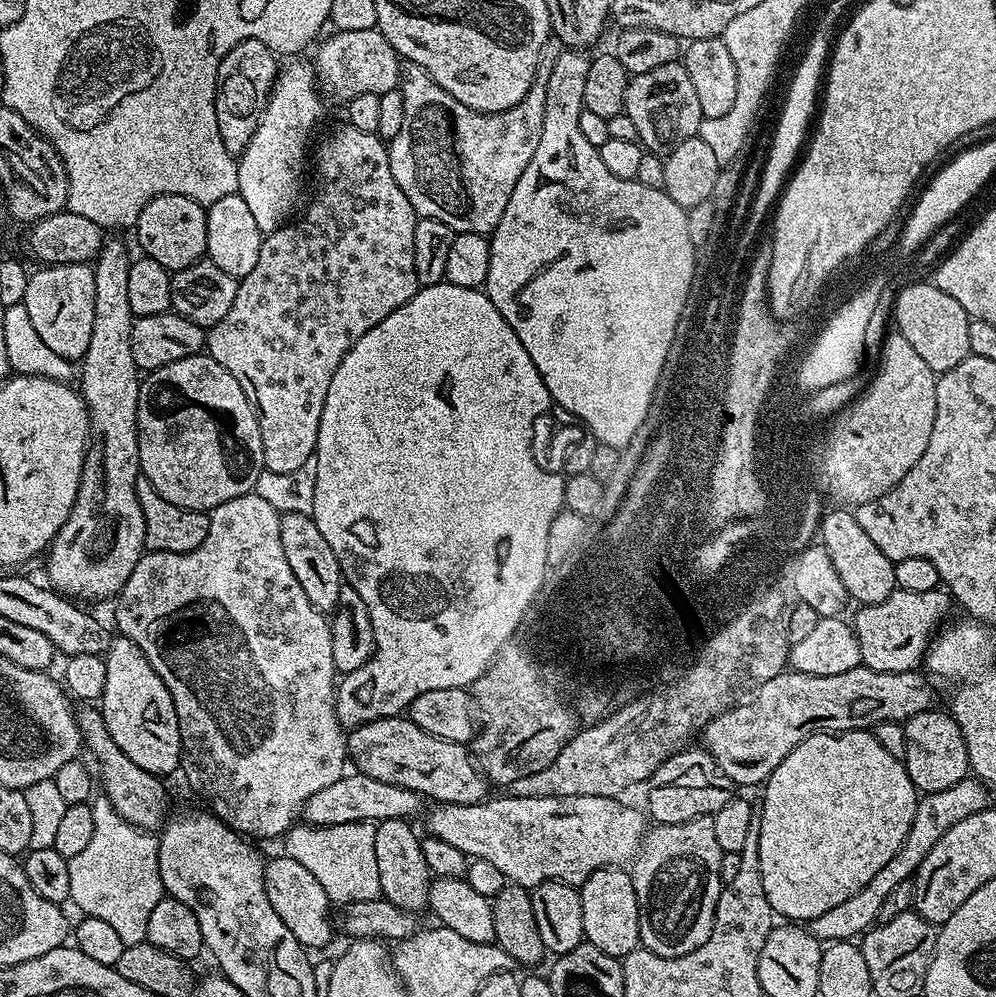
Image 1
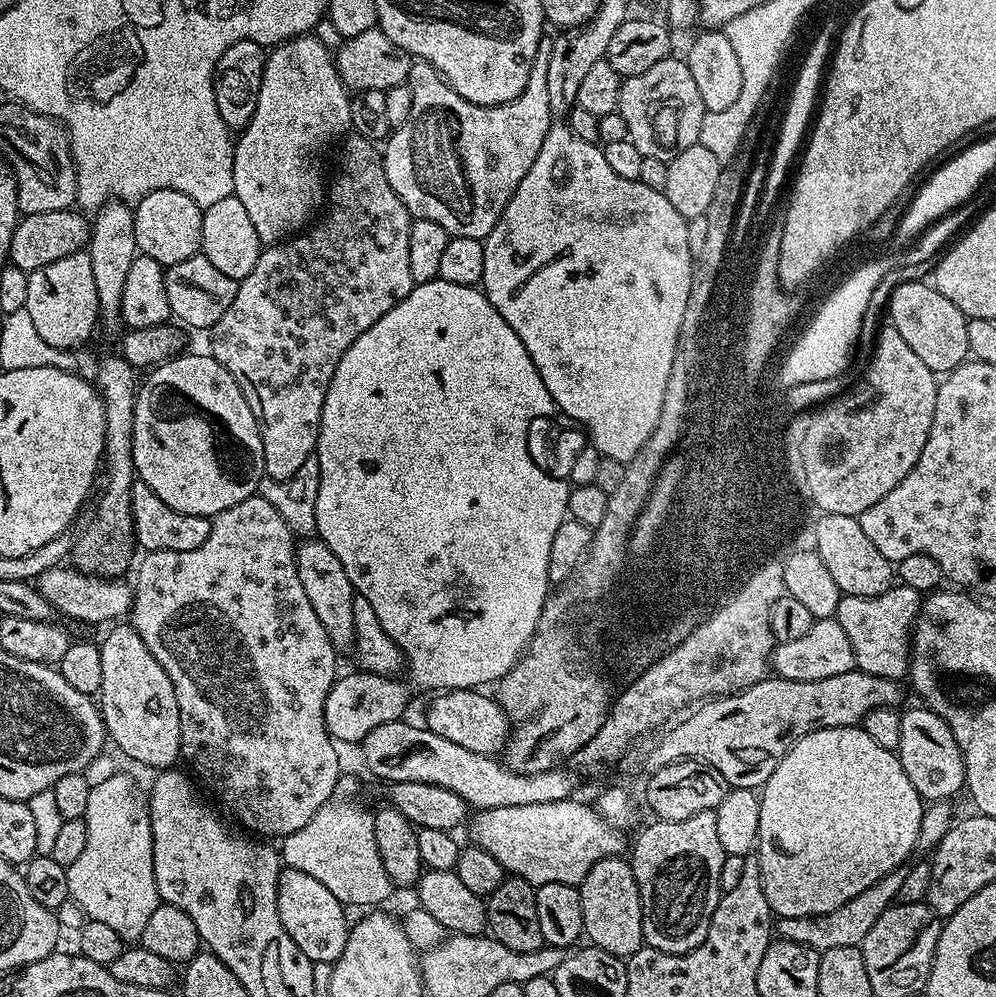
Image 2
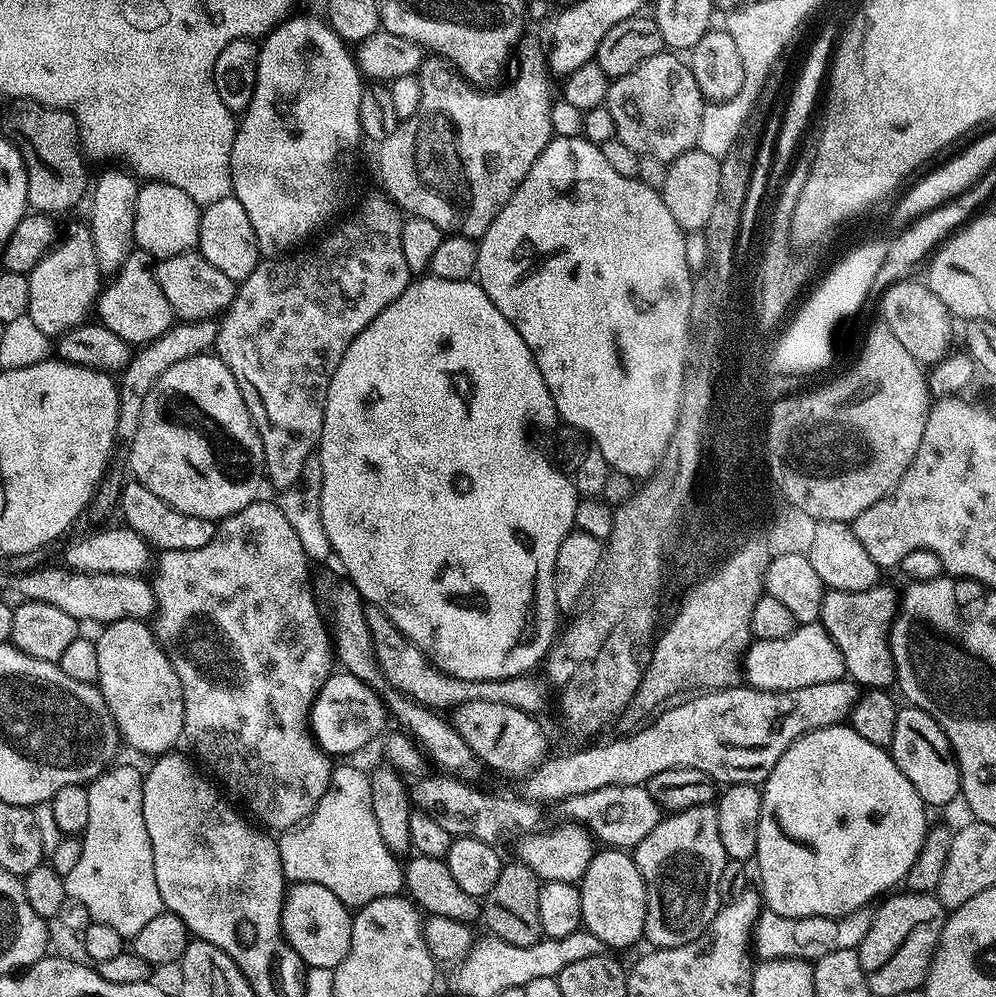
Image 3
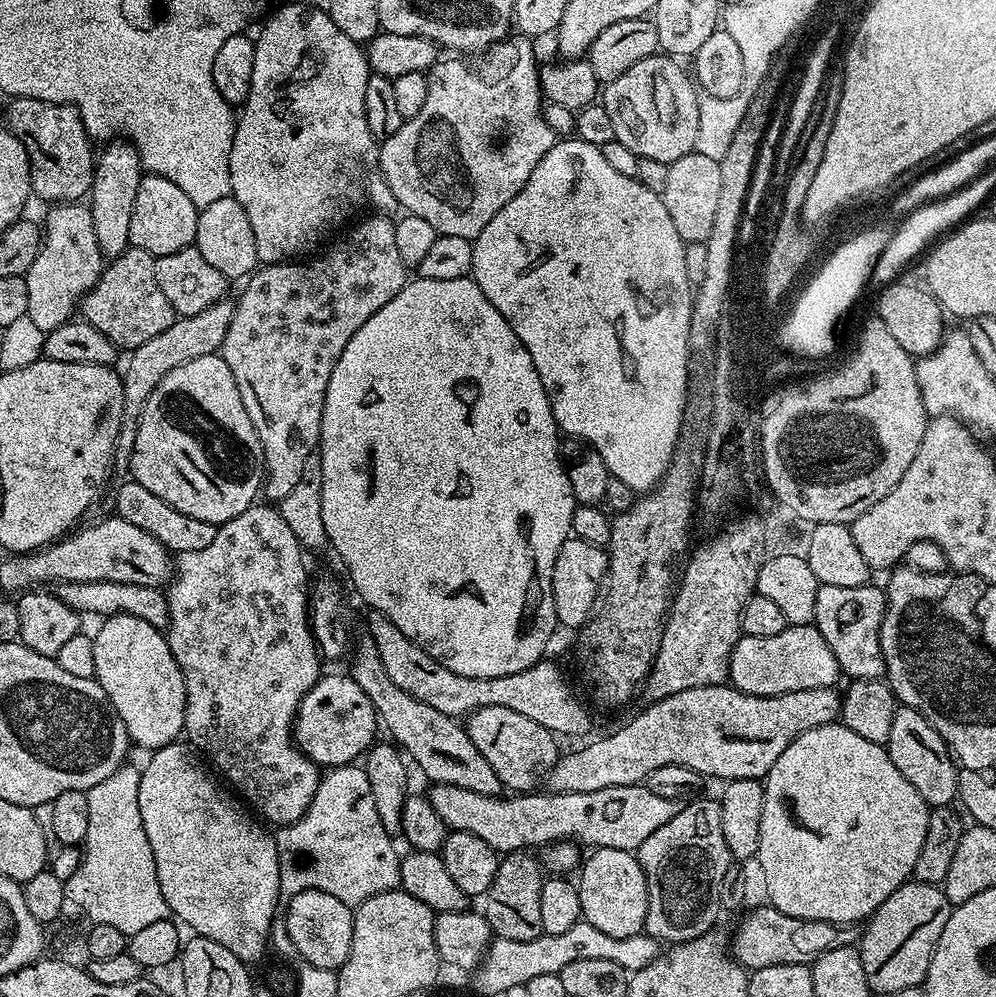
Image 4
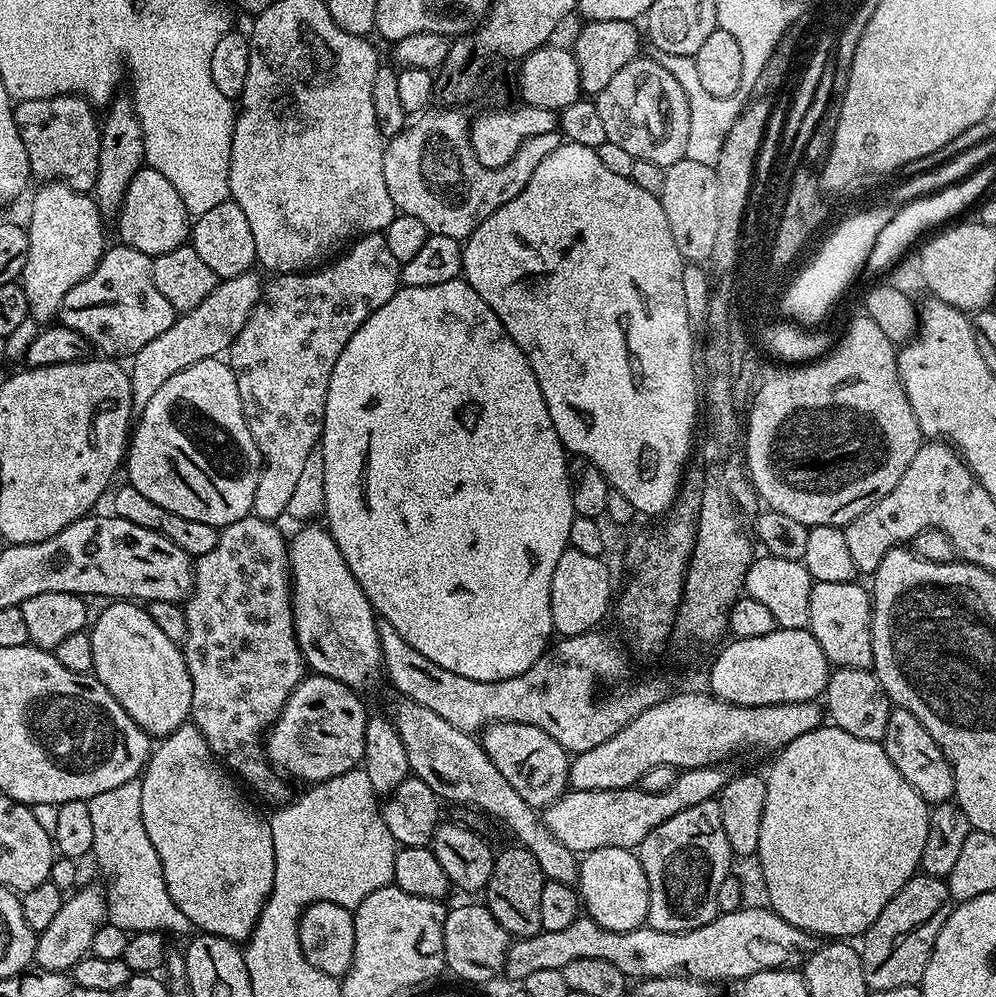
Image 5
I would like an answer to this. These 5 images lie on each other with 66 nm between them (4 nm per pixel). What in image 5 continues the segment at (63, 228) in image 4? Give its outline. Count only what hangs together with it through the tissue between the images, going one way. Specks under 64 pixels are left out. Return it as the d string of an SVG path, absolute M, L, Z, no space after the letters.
M44 182L39 185L28 216L28 261L24 267L22 287L28 303L28 315L37 325L44 326L60 315L62 298L82 282L104 257L105 217L87 192L76 192L63 182Z

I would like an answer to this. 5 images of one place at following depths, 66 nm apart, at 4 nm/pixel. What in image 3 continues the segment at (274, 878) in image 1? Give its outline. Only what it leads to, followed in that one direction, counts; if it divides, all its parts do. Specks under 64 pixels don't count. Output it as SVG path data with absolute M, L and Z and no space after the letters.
M314 882L293 883L284 893L282 918L280 925L284 931L284 939L298 954L298 958L312 970L334 970L346 958L350 950L350 934L352 933L353 913L347 904L343 904L334 893L326 890L326 886L318 886Z

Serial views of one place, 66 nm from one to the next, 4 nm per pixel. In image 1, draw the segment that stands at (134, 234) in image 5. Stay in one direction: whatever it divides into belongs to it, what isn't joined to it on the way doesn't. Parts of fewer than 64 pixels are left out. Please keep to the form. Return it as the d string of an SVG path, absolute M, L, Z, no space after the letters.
M162 194L156 196L138 214L134 225L136 240L140 243L140 252L154 258L158 266L165 268L169 274L182 270L194 262L205 259L206 218L208 213L205 205L194 202L182 194Z

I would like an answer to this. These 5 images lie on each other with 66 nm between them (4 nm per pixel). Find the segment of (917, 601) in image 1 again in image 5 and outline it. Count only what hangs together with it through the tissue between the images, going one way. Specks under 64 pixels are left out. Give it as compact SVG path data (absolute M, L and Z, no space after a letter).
M852 580L846 582L815 582L810 590L810 618L808 631L814 634L829 665L836 668L871 669L872 597L869 589Z

